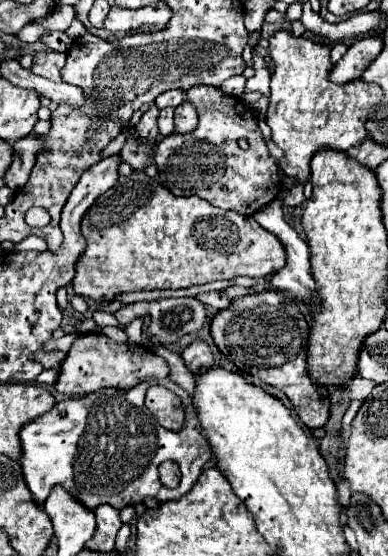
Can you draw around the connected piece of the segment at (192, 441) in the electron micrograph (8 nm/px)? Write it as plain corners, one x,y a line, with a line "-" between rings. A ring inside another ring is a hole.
151,379
145,383
139,383
137,387
133,387
131,391
125,389
101,389
95,393
89,393
85,397
73,397
73,399
65,399
61,403
57,403
51,411
47,411
45,415
29,421
19,437
21,437
21,445
23,445
23,455
21,455
21,467
23,467
23,475
25,475
25,483
27,487
33,491
33,499
43,505
51,487
61,483
75,499
79,499
85,507
95,509
101,503
109,503
115,509
123,509
135,503
143,503
145,497
153,497
157,501
171,501
171,499
181,499
199,479
199,475
203,473
203,465
205,461
209,461
213,457
213,451
209,447
209,443
205,441
205,437
199,431
199,423
193,417
195,413
189,411
191,405
191,395
187,391
183,391
179,385
175,385
171,379
-
151,385
163,385
169,391
177,393
183,399
183,409
185,409
185,423
179,431
169,431
165,427
161,427
157,423
157,419
149,413
149,409
145,407
143,399
145,399
145,391
-
163,461
177,461
181,467
181,483
175,489
167,489
161,485
159,481
159,463

